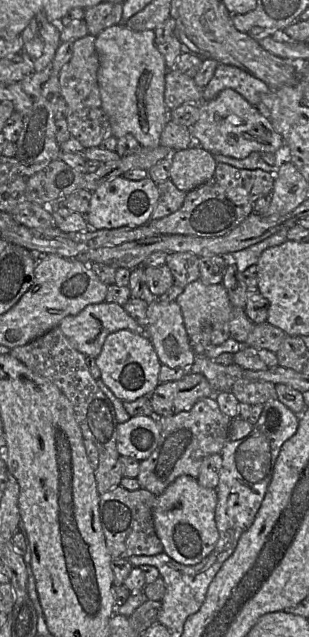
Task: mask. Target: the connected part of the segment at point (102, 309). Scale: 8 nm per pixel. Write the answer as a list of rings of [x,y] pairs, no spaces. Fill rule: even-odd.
[[[106,301],[87,305],[78,314],[66,316],[58,327],[75,349],[94,359],[109,334],[121,329],[145,333],[145,328],[128,315],[123,306]]]

